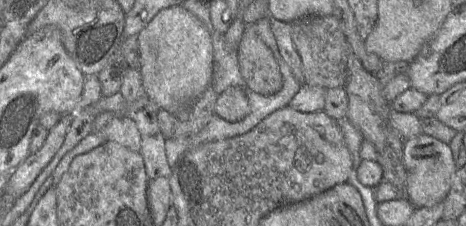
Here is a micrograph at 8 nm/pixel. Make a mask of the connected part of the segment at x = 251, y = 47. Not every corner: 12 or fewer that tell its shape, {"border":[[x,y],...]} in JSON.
{"border":[[255,24],[238,45],[241,76],[254,92],[270,96],[282,75]]}

